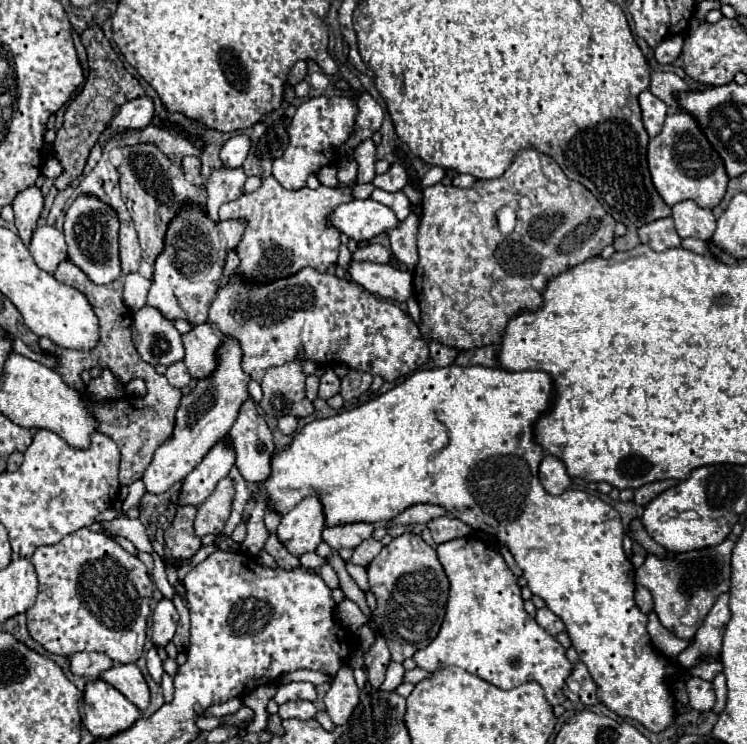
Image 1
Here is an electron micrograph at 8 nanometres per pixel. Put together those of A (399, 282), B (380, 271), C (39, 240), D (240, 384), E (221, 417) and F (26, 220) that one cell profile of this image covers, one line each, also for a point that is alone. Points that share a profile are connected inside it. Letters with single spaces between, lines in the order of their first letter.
A B
C
D E
F

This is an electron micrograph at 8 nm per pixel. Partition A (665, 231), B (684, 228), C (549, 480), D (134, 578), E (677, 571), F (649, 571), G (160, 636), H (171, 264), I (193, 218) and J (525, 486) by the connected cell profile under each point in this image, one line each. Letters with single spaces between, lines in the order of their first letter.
A
B
C
D
E F
G
H I
J

